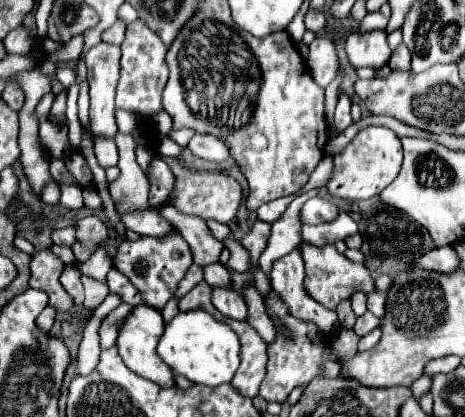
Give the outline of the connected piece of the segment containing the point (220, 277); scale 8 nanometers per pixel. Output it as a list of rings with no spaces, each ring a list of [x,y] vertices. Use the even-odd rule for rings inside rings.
[[[221,262],[209,264],[203,270],[205,270],[205,282],[211,288],[231,288],[231,274]]]

